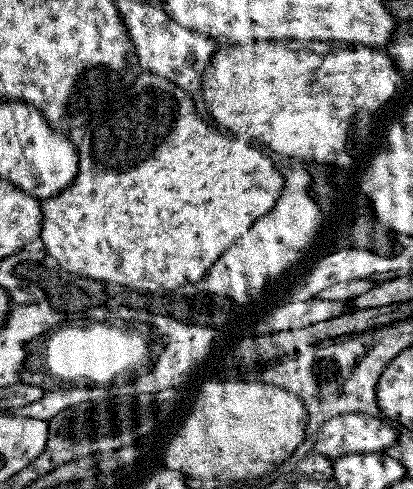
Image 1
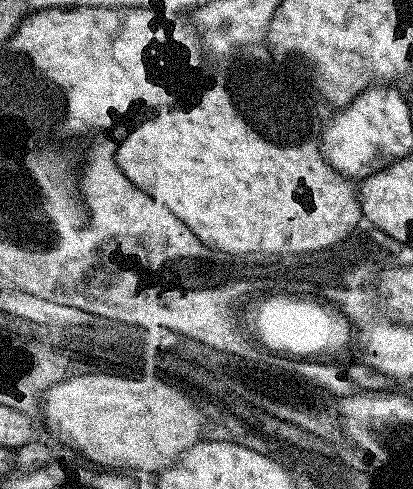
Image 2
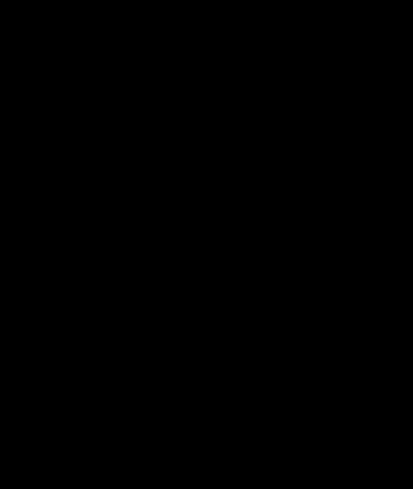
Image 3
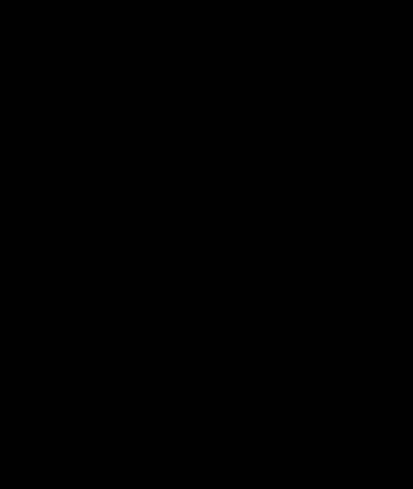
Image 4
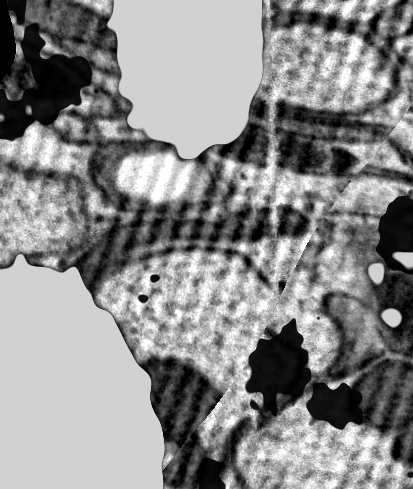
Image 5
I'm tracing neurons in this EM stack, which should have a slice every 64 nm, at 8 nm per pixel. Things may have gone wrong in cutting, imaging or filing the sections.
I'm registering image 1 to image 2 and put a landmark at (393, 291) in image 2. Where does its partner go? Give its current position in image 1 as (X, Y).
(4, 308)

